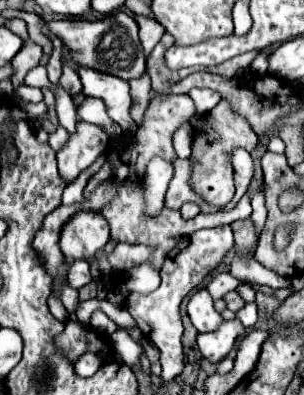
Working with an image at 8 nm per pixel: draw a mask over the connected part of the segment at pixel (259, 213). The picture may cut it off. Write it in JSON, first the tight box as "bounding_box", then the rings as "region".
{"bounding_box":[251,188,267,236],"region":[[[263,188],[257,190],[257,194],[253,196],[253,214],[251,214],[251,222],[255,226],[255,234],[259,236],[263,226],[265,226],[265,218],[267,218],[267,210],[265,210],[265,198],[263,198]]]}

